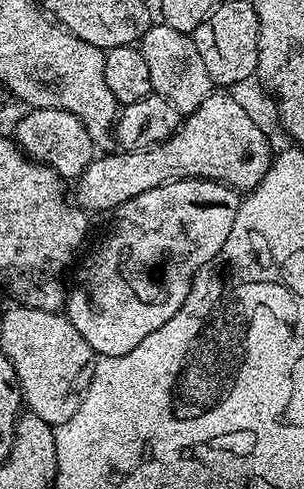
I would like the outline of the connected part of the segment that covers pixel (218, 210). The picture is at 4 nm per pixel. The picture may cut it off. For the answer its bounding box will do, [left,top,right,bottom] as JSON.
[66,179,241,357]

